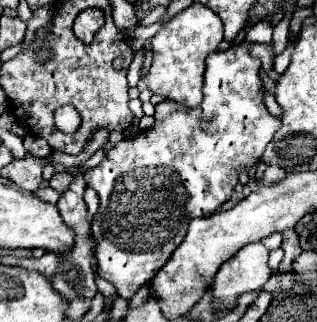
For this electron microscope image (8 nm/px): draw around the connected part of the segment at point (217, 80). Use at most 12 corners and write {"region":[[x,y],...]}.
{"region":[[242,41],[84,175],[130,299],[282,125]]}

